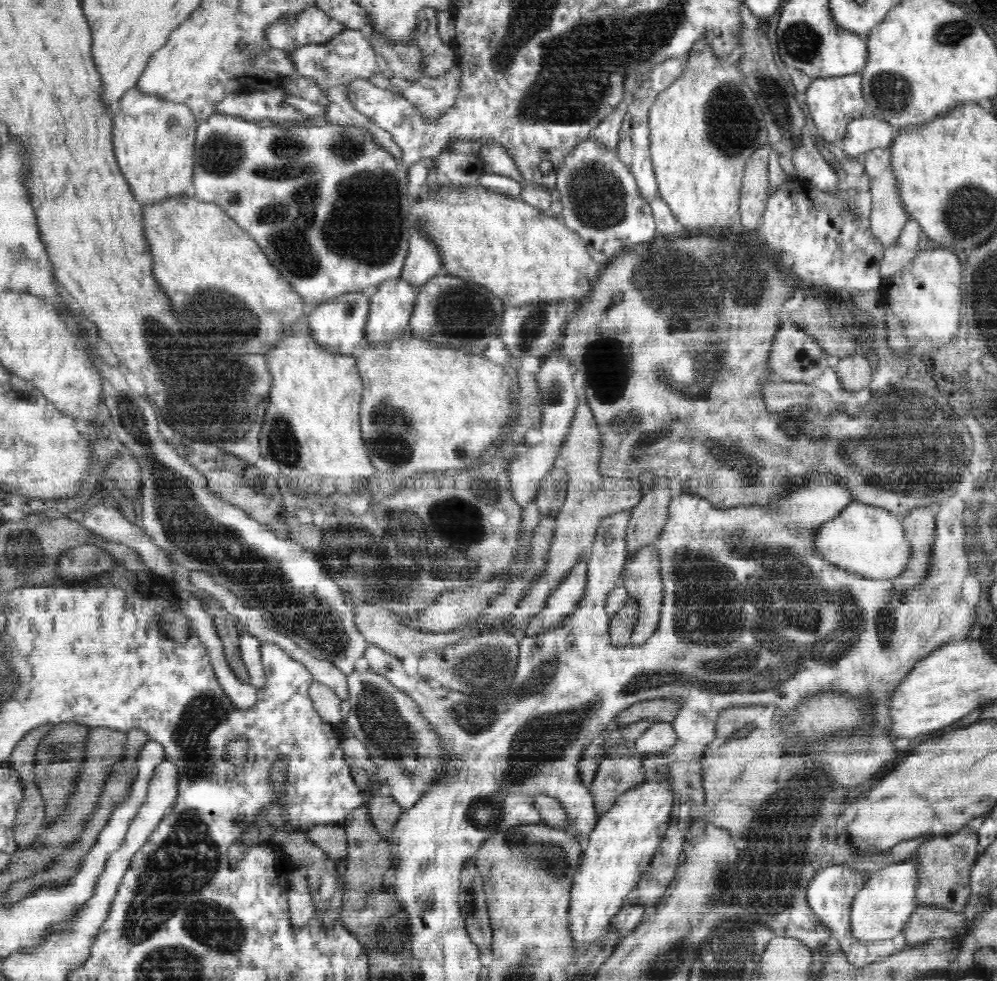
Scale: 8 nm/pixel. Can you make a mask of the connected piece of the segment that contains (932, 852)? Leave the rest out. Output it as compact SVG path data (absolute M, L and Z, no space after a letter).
M970 826L960 828L956 834L933 837L922 844L914 855L918 860L918 885L915 888L918 906L962 913L972 895L970 872L980 854L978 835Z

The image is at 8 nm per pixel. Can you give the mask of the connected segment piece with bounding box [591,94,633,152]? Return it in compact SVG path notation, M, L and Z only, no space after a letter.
M626 94L624 100L616 108L612 108L612 112L592 131L591 138L598 144L603 144L605 150L611 150L612 152L617 150L621 124L632 100L633 97Z

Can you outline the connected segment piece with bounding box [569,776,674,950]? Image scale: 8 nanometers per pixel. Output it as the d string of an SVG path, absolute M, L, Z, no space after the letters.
M666 779L644 781L621 794L616 802L597 819L594 830L584 839L584 849L580 866L573 877L570 887L570 935L574 939L574 948L586 942L596 942L603 928L610 926L616 914L624 908L626 897L638 886L646 868L651 864L656 850L660 847L666 834L670 814L672 814L674 793Z

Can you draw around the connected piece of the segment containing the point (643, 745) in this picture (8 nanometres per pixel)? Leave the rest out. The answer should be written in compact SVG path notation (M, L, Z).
M656 721L652 723L636 740L635 755L653 757L655 754L667 751L676 742L677 736L671 723Z

